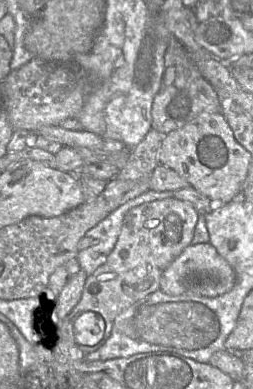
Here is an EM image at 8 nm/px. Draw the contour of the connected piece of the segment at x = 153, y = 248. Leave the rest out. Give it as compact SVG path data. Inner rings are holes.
M175 197L147 202L129 210L114 249L106 262L87 276L80 301L62 322L58 322L60 331L53 338L67 339L84 354L101 347L110 337L118 314L159 290L163 271L191 245L198 216L191 203Z

